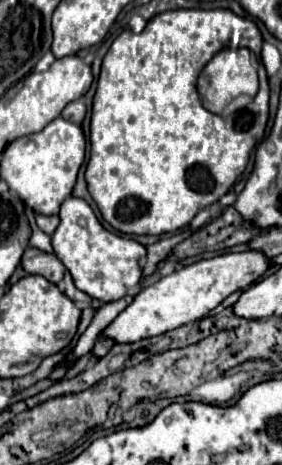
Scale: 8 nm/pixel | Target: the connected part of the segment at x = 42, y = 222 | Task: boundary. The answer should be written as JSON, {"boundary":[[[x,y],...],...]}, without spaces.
{"boundary":[[[37,215],[35,219],[37,219],[37,227],[39,227],[43,233],[47,233],[47,235],[51,235],[51,233],[57,229],[57,225],[59,225],[59,217],[57,217],[57,215],[51,215],[51,217],[47,217],[47,215]]]}

